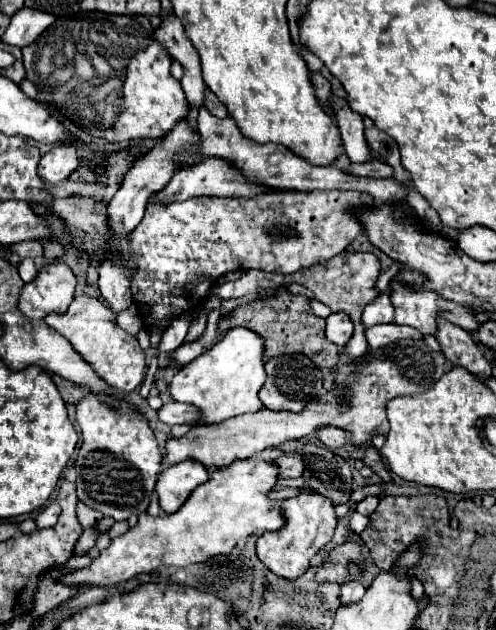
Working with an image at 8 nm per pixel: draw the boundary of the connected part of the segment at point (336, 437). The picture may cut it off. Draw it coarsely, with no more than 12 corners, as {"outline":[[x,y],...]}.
{"outline":[[325,426],[317,438],[337,452],[349,444],[347,432]]}

